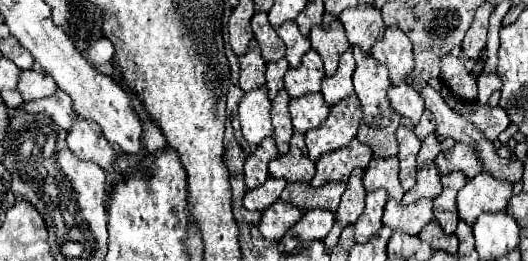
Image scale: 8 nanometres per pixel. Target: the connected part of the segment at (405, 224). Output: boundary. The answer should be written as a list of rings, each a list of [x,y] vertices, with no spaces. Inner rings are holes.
[[[389,198],[385,204],[383,224],[389,228],[401,228],[407,234],[419,234],[421,228],[431,222],[433,218],[433,200],[417,200],[409,206],[403,206],[401,202]]]

